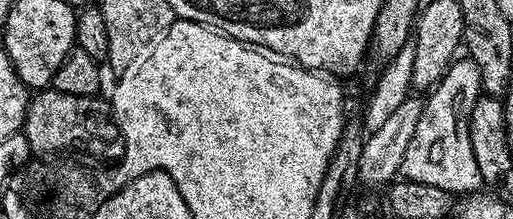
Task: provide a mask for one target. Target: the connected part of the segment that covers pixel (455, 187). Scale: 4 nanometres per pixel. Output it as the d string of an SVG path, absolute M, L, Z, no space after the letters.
M469 58L452 60L439 83L430 89L428 96L431 97L426 97L417 130L413 130L413 138L405 149L402 179L437 186L452 194L475 194L483 188L481 170L477 170L477 158L473 158L473 142L469 142L467 117L468 106L475 104L482 92L481 70L477 70L477 62Z

